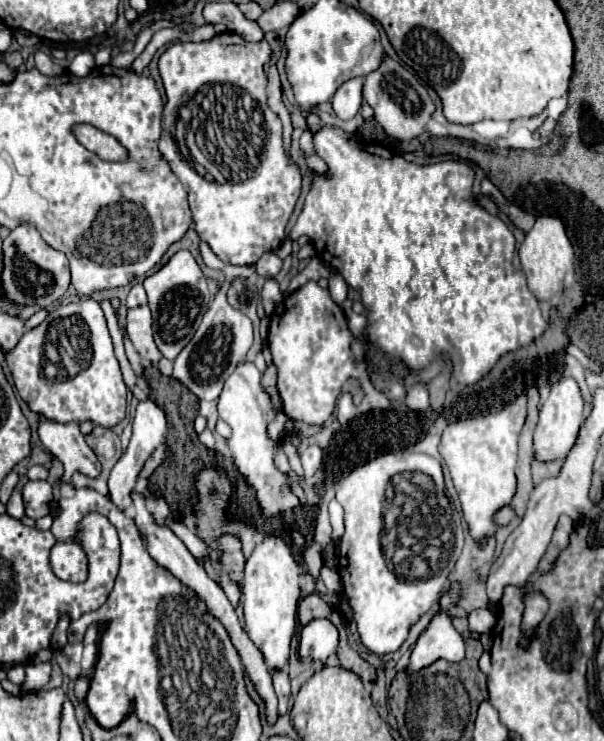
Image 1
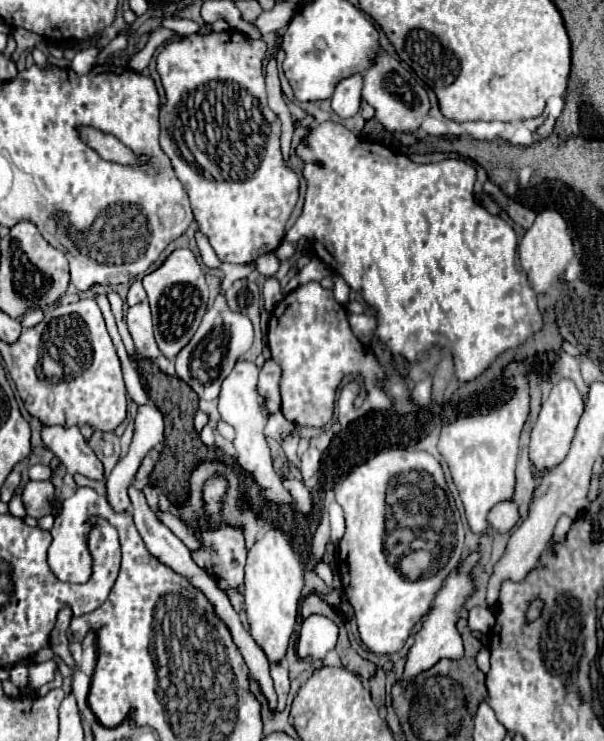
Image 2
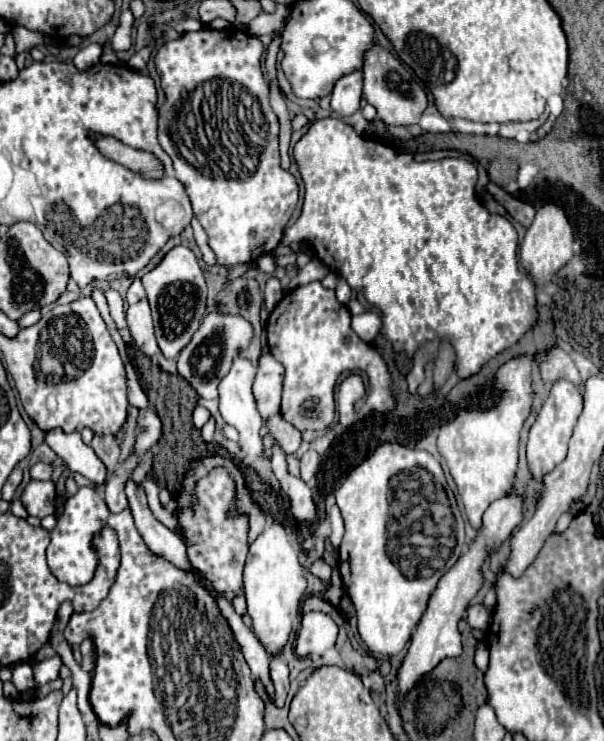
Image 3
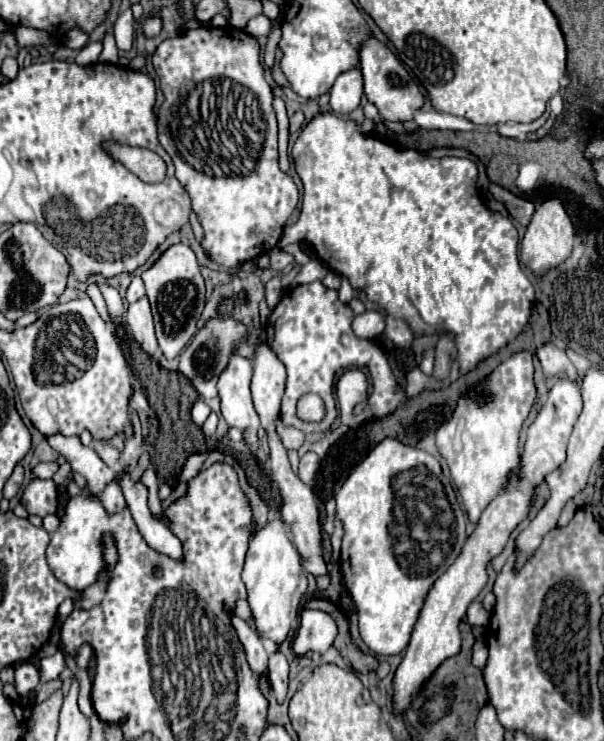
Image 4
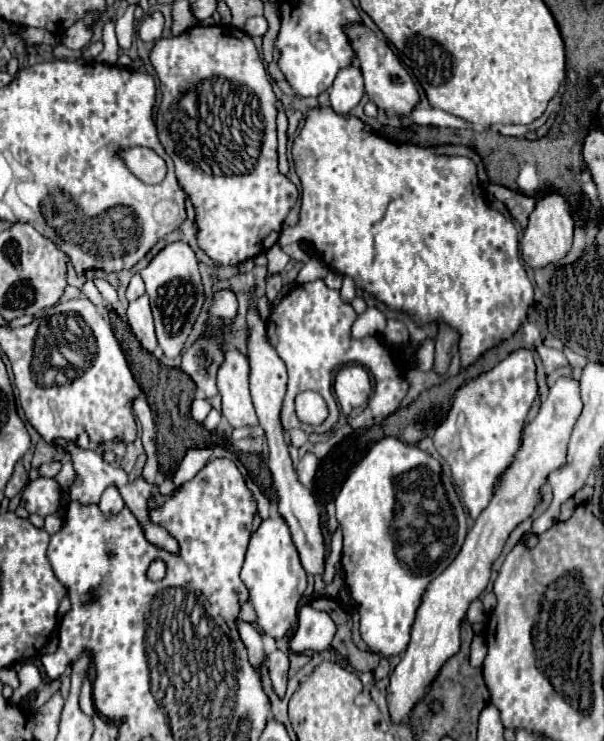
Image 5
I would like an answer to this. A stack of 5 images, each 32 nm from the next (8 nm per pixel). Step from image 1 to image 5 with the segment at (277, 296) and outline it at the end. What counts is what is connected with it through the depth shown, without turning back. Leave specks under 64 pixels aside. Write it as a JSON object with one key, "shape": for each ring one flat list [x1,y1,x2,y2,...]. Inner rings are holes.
{"shape":[[280,276,268,278,268,282,266,282,266,296,268,296,268,302,270,302,270,304,274,302,274,298,278,296,280,290,282,290,282,278,280,278]]}

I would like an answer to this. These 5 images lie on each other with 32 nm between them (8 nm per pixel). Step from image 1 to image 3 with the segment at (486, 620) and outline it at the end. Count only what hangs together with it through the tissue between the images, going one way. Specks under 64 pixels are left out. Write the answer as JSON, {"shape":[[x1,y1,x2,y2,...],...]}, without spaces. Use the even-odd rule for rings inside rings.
{"shape":[[480,604,470,606,468,608,468,624,470,624,470,628,476,628,476,630,488,630,488,626,492,624,492,612]]}

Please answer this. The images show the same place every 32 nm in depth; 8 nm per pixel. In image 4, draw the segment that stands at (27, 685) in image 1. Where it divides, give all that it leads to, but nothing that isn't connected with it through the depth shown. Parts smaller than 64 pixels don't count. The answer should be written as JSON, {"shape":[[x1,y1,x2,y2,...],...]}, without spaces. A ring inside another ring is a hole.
{"shape":[[58,652,58,656,50,656,50,658,42,658,38,664,38,678,40,682,50,682,56,680,60,676,64,668,64,656]]}

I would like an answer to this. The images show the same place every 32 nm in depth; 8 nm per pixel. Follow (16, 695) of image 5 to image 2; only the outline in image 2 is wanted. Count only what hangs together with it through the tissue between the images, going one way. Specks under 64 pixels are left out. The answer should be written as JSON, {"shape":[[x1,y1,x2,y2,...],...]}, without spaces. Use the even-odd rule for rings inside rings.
{"shape":[[16,664,10,668,10,682,18,688,24,688,28,684,28,668,24,664]]}

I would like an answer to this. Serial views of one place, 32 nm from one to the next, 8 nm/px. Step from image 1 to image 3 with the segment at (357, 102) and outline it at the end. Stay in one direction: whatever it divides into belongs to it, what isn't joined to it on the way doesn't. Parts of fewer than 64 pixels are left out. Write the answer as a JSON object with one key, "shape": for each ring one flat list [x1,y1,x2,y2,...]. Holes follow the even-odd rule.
{"shape":[[362,72,342,76,332,90,332,110,338,116,348,118,360,108,360,100,362,100]]}

